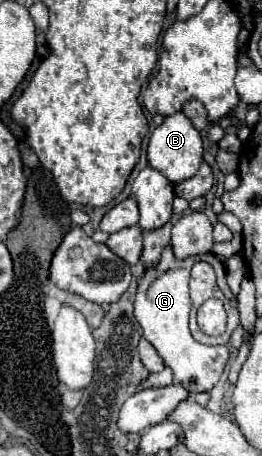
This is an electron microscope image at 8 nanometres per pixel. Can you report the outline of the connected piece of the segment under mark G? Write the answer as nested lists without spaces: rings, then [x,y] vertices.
[[[165,247],[159,263],[155,267],[149,267],[139,281],[133,309],[133,315],[143,329],[143,337],[157,349],[165,365],[173,369],[173,383],[187,387],[191,393],[211,391],[229,361],[229,349],[225,345],[203,347],[201,343],[195,343],[189,333],[189,271],[195,261],[211,263],[211,259],[207,259],[209,255],[213,253],[177,259],[171,247]]]

